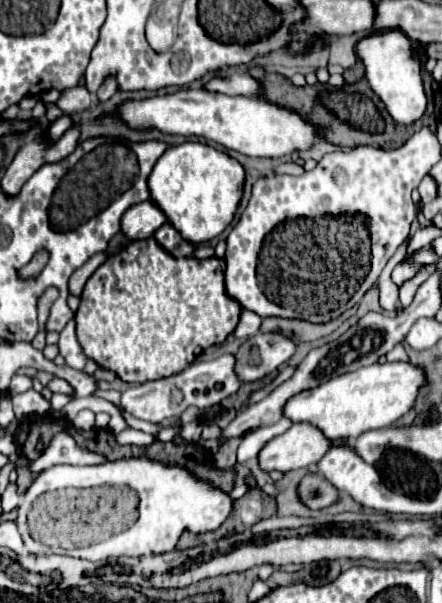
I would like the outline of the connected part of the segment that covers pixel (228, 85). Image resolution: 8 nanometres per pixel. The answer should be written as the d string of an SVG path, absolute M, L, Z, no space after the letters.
M233 73L225 79L215 77L205 85L205 89L223 95L245 95L245 97L259 97L263 93L263 85L247 73Z

